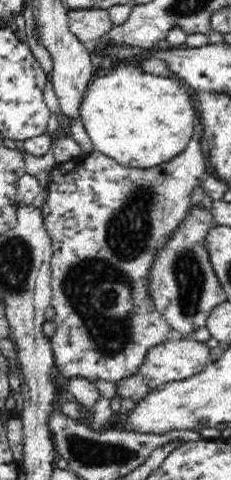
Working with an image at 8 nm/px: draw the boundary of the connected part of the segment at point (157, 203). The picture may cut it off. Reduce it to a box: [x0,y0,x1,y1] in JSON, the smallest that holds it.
[41,88,205,385]

